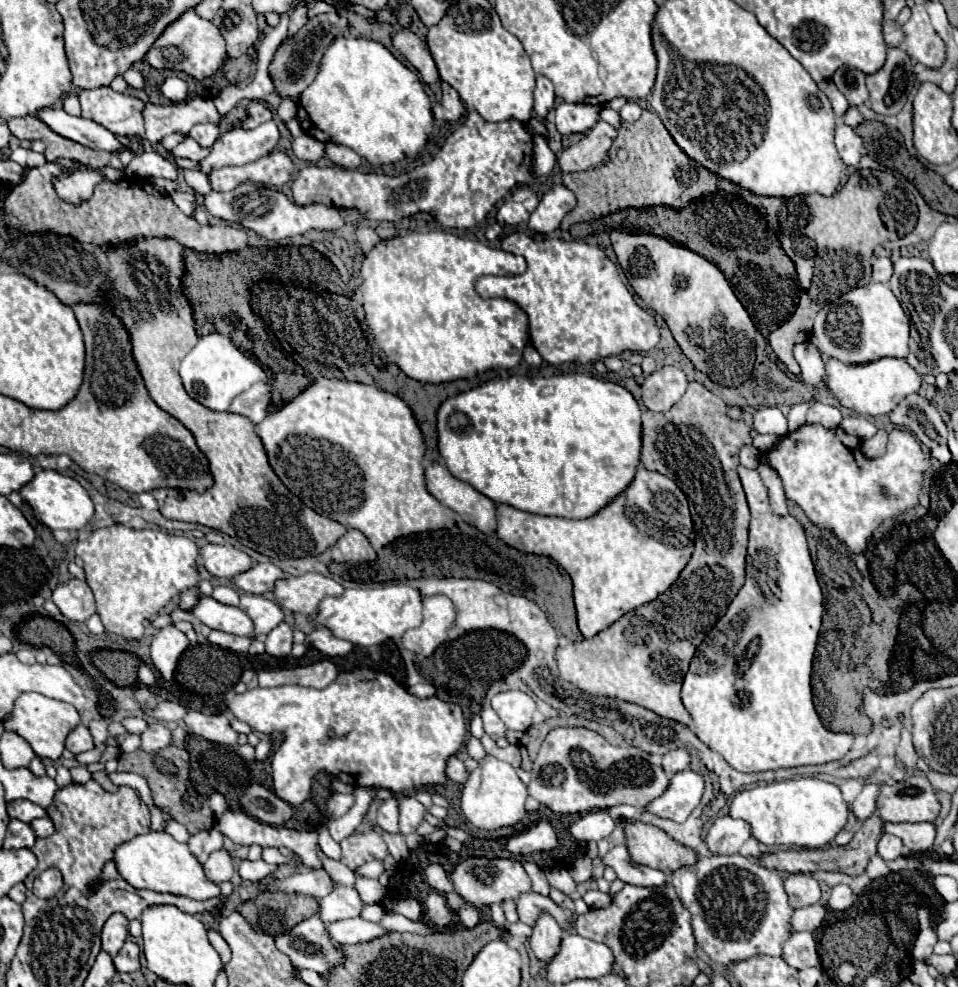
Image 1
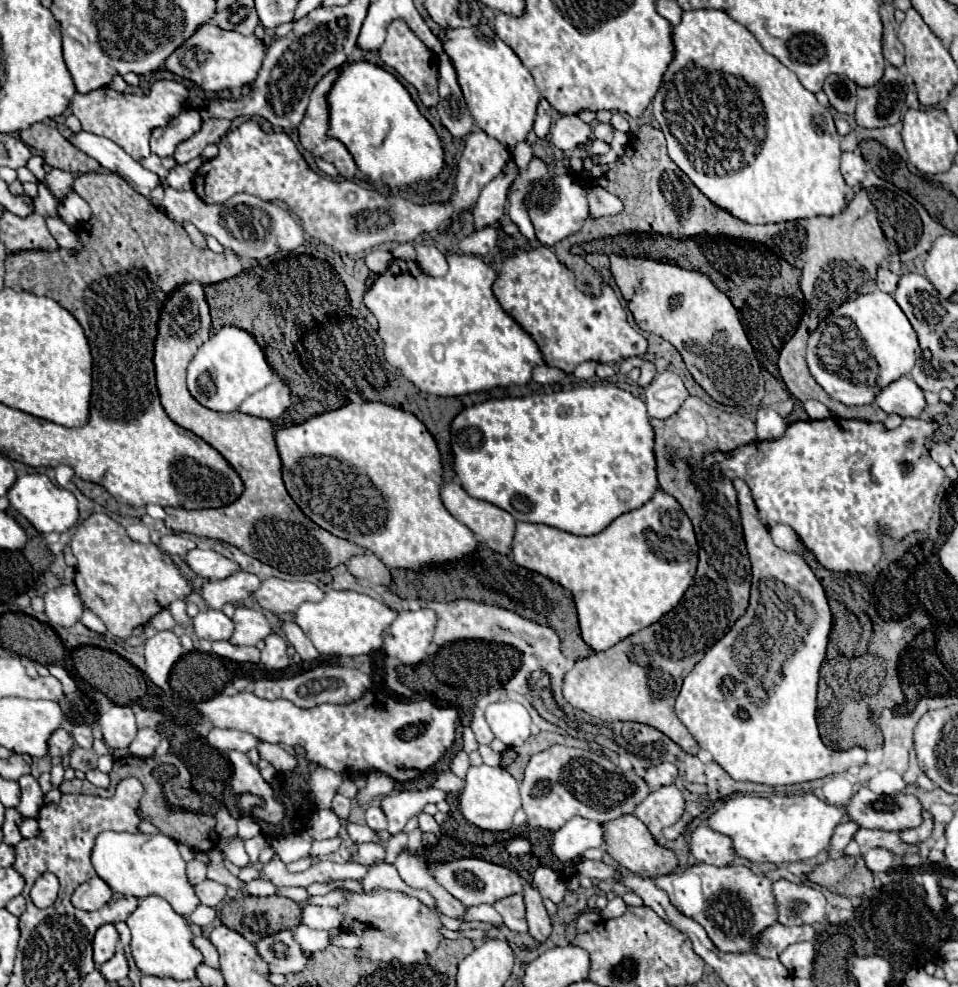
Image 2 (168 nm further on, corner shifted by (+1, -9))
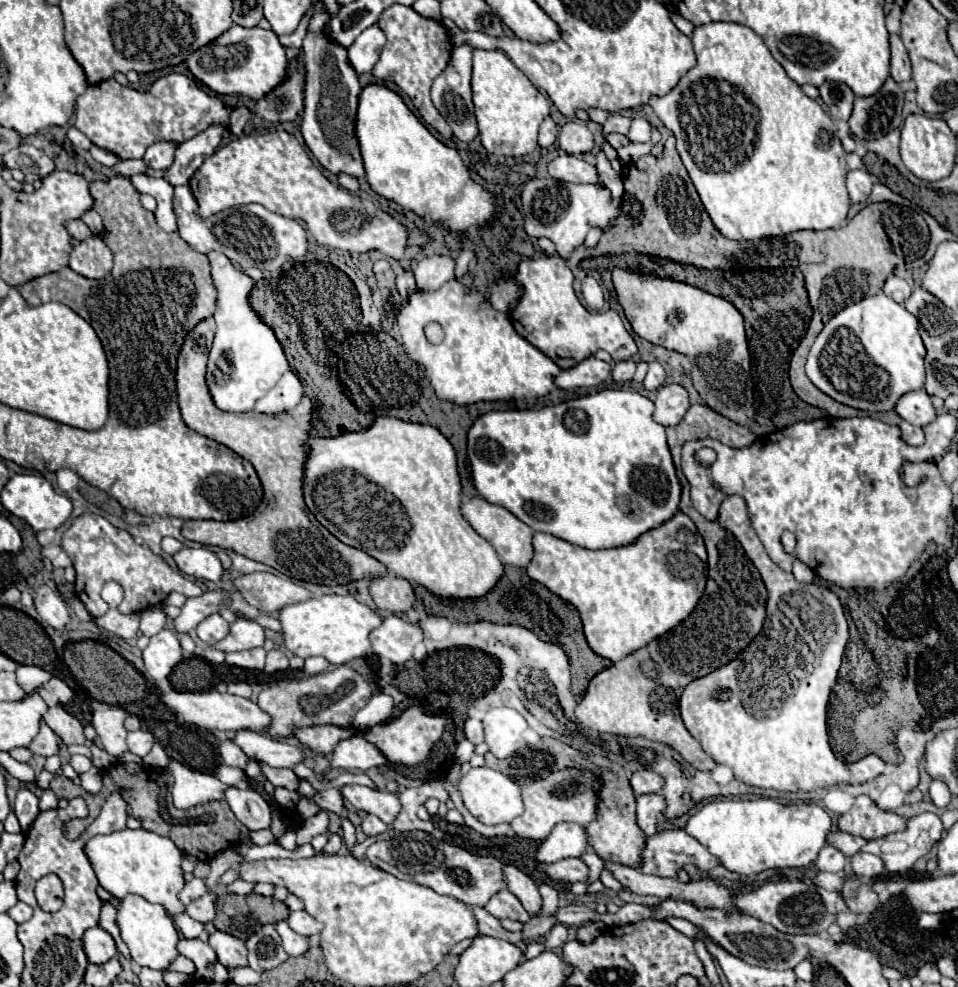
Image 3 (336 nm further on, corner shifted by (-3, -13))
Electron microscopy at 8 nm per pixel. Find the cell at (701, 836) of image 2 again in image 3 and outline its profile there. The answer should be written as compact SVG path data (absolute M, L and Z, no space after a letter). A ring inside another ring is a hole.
M661 829L645 839L637 867L643 873L677 879L679 869L689 863L701 871L711 871L719 865L719 861L683 829Z

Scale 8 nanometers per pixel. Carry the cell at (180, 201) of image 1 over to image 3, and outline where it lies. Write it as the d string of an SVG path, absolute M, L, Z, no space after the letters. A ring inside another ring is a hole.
M213 251L207 257L211 263L213 285L217 289L217 311L213 315L216 332L207 363L207 385L219 409L253 411L257 399L267 395L289 365L273 329L251 309L249 295L255 281L235 269L223 253ZM225 351L229 351L229 357Z

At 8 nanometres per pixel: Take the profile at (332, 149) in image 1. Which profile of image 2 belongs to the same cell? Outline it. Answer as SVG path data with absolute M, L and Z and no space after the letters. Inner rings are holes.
M333 69L331 73L327 73L317 87L311 93L311 103L307 107L307 115L303 119L303 123L299 125L299 139L303 143L303 147L313 155L313 157L321 157L329 163L335 165L335 169L339 171L341 177L351 179L357 173L357 165L351 157L351 153L345 149L343 143L329 139L325 133L329 129L327 119L329 119L329 111L327 111L327 101L325 95L329 93L333 81L337 79L337 69Z

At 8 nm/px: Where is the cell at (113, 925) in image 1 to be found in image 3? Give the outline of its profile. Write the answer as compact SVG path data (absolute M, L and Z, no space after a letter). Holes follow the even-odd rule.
M91 927L87 933L83 933L83 949L89 963L105 963L117 955L113 937L101 927Z

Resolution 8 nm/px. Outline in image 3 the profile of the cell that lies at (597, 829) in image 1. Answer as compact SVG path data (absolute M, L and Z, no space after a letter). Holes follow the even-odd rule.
M559 823L551 831L551 835L539 845L537 861L541 863L555 863L567 857L579 857L583 851L589 849L587 833L577 823Z

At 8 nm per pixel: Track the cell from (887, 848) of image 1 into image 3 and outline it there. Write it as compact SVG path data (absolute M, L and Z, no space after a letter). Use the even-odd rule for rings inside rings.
M859 851L859 853L855 853L851 857L851 869L859 879L869 881L869 879L873 879L873 877L883 873L883 861L877 855Z

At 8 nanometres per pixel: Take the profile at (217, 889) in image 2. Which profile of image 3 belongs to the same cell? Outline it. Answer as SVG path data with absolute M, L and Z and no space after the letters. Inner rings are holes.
M207 893L205 897L201 897L201 899L193 901L191 905L187 905L185 911L187 911L195 921L199 921L199 923L209 923L209 921L213 921L213 917L215 917L215 895L213 895L213 893Z

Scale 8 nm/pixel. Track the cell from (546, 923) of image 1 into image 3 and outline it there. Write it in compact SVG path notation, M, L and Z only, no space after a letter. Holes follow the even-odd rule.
M505 865L503 875L507 881L507 889L521 901L521 905L527 909L527 913L531 917L535 917L541 909L541 895L537 891L537 885L531 881L531 877L527 877L515 865Z

